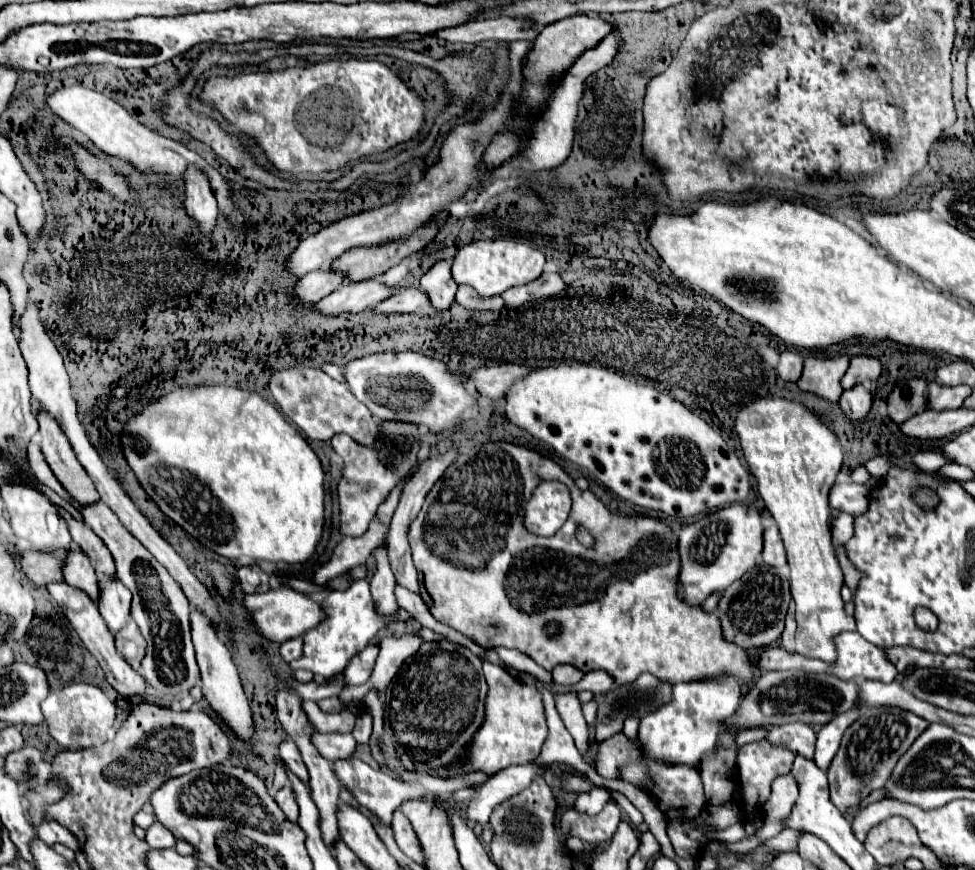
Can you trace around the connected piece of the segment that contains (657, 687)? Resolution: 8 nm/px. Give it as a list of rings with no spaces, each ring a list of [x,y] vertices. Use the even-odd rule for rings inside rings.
[[[645,673],[635,683],[627,685],[623,689],[611,689],[611,691],[607,691],[599,699],[599,707],[597,707],[597,723],[593,727],[595,741],[601,743],[601,741],[613,737],[615,733],[619,733],[623,729],[623,721],[625,721],[627,715],[635,715],[635,717],[643,719],[647,713],[653,713],[655,709],[659,709],[659,705],[663,705],[663,703],[667,703],[671,699],[671,689],[673,689],[671,685],[663,685],[661,681],[657,681],[649,673]]]

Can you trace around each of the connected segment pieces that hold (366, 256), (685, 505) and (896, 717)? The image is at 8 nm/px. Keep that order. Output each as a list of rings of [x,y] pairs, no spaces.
[[[431,219],[425,227],[415,229],[413,235],[407,239],[387,241],[383,245],[373,245],[373,247],[349,249],[347,253],[343,253],[343,257],[335,259],[331,267],[339,269],[341,273],[347,273],[347,277],[353,281],[377,277],[387,269],[391,269],[393,265],[397,265],[403,257],[431,243],[437,231],[439,231],[439,221]]]
[[[575,363],[575,365],[559,365],[559,367],[533,369],[531,373],[527,373],[523,379],[517,379],[507,389],[507,393],[505,393],[505,415],[517,427],[529,431],[535,439],[541,439],[547,445],[551,445],[561,457],[573,461],[581,471],[587,471],[597,483],[605,485],[607,489],[611,489],[613,493],[617,493],[621,499],[631,501],[631,503],[635,503],[639,507],[645,507],[645,509],[663,511],[665,515],[673,515],[673,517],[693,517],[693,515],[713,513],[715,509],[721,509],[723,505],[741,503],[749,495],[749,473],[747,473],[747,469],[741,465],[741,461],[737,459],[737,455],[727,447],[727,443],[723,441],[723,437],[719,433],[715,433],[709,423],[705,423],[699,415],[691,413],[685,405],[681,405],[673,397],[669,397],[669,395],[665,395],[665,393],[661,393],[661,391],[657,391],[653,387],[631,383],[631,381],[623,379],[621,375],[617,375],[613,371],[607,371],[607,369],[601,369],[601,367],[593,367],[593,365],[585,365],[585,363]]]
[[[865,707],[855,725],[851,725],[841,741],[841,747],[827,769],[831,803],[841,811],[857,807],[873,789],[881,789],[895,767],[895,761],[913,745],[915,737],[927,729],[927,721],[899,707]]]

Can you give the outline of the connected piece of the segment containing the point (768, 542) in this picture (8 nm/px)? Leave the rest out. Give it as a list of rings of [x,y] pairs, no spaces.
[[[775,525],[765,529],[765,547],[763,547],[763,561],[771,567],[783,567],[787,563],[783,541],[779,537],[779,529]]]

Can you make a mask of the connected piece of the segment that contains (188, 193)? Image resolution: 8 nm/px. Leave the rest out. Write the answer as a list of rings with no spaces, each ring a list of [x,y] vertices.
[[[187,165],[185,173],[185,209],[187,215],[201,223],[203,233],[211,233],[217,217],[217,199],[209,185],[209,177],[197,165]]]

